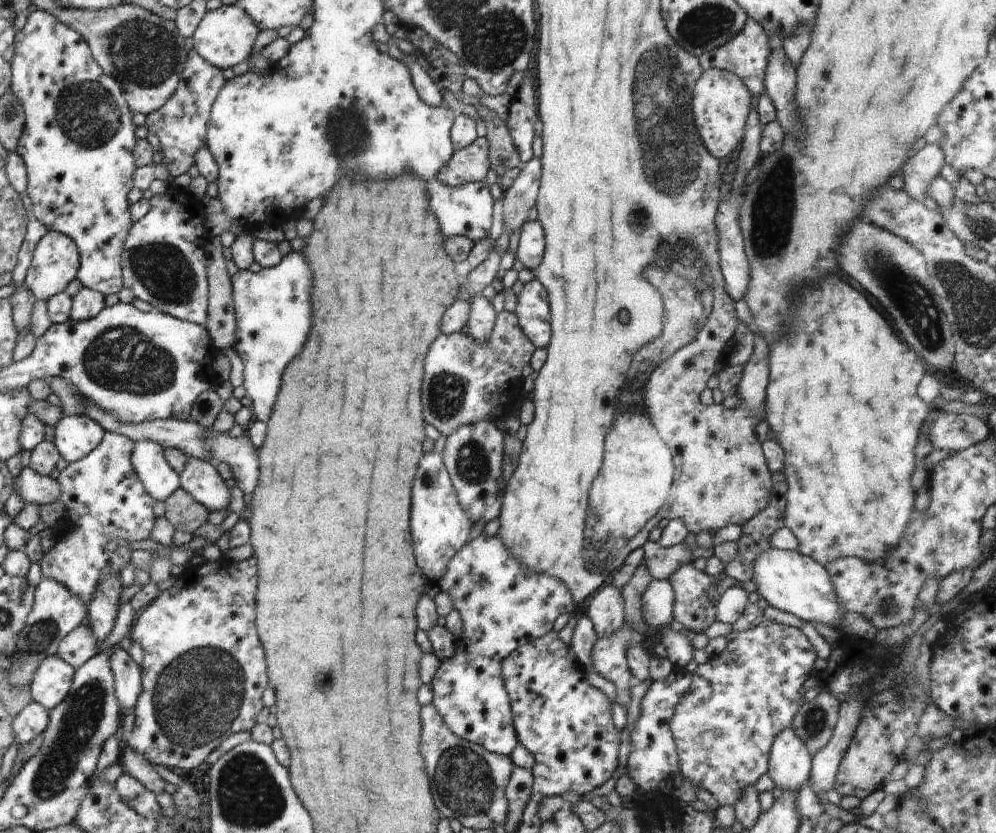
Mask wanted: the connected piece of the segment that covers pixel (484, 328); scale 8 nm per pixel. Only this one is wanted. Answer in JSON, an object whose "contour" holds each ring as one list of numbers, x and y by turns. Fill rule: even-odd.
{"contour":[[483,295,473,297,470,302,470,318,467,324,470,335,478,344,486,344,486,340,490,340,497,314,492,302]]}

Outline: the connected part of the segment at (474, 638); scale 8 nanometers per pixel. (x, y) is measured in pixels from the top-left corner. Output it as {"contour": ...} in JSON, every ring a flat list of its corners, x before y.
{"contour":[[481,535,462,548,449,564,449,570,439,584,440,591,446,592,453,600,454,609,462,617,462,640,466,644,467,658,450,658,442,661,432,680,434,688,434,708,438,710,444,722,454,736,472,744,481,745,487,752,506,756,518,746,516,728,511,712,510,700,500,674,503,661,521,645,542,637,553,630,555,621,562,614,574,614,576,604,570,594,570,588,554,576,540,574,532,568,526,568,510,548,498,536]]}

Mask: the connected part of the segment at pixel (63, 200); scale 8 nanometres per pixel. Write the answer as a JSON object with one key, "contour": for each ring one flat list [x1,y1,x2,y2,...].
{"contour":[[29,9,27,18,26,25,18,32,17,55,14,56,14,80,11,90,14,92,14,96,20,100,25,116,25,126,22,138,20,138,18,144,17,154,23,159,28,172,26,194,28,194,30,202,32,202,32,217,42,222,42,225,48,228,48,231,60,232,76,242,78,248,81,249,81,271,78,280,85,288,101,293,104,297,118,294,122,290,121,253,124,241,132,227,128,192,132,188,133,175,136,171,134,156,132,156,132,148,136,144,136,136,134,136,134,124,132,124,132,114,130,114,128,99,125,97,125,92,122,90,120,82,116,81,109,73,104,74,102,68,98,66,89,42,85,40,85,37,80,32,76,32,69,25,62,24,53,13,45,12,44,10]]}

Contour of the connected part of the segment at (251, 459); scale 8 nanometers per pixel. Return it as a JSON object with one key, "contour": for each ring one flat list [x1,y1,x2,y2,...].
{"contour":[[204,428,204,430,212,434,206,440,210,460,217,460,212,463,226,463,234,474,236,487,243,495,253,494,256,491,256,482,258,482,258,458,256,458,258,449,247,436,233,438,214,428]]}

